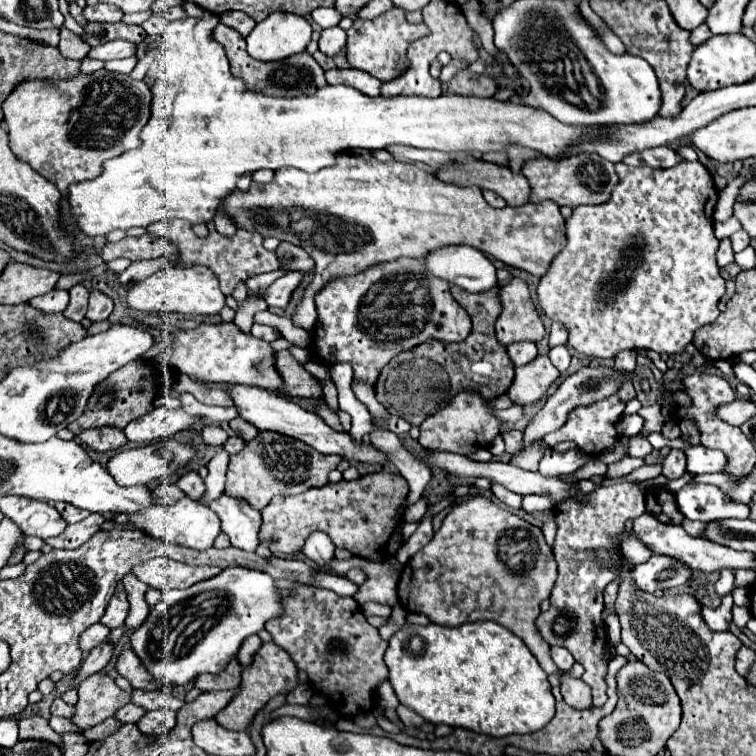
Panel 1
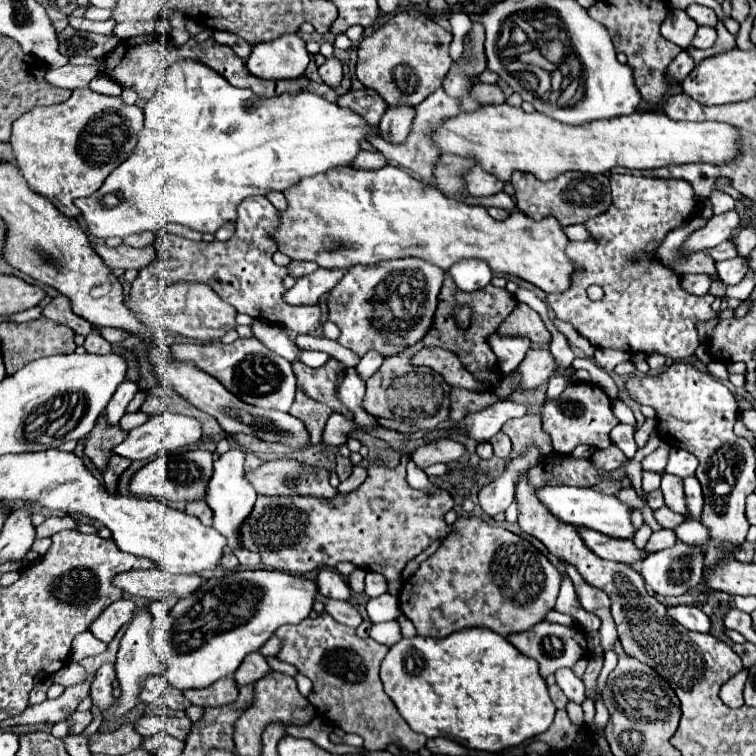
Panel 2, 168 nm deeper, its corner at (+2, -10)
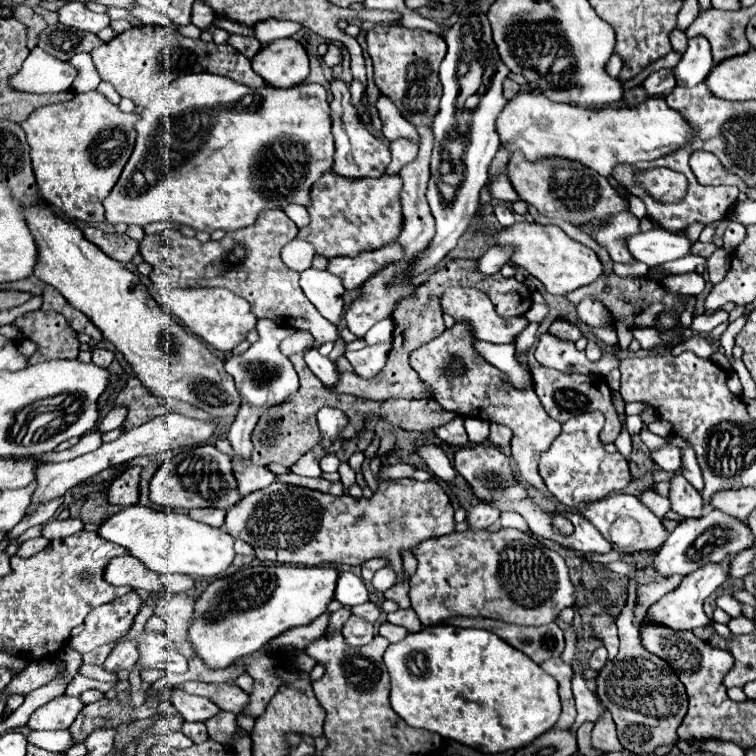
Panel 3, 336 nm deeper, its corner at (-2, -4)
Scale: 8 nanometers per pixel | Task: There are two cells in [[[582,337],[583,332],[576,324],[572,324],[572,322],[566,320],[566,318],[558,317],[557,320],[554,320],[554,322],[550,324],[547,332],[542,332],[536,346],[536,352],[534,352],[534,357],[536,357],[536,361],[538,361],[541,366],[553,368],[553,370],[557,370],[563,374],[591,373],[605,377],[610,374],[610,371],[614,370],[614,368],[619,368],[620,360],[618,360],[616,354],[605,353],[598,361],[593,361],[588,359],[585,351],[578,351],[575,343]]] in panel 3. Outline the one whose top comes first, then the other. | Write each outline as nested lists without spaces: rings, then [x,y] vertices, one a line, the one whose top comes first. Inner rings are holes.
[[[559,317],[550,324],[548,332],[556,337],[562,338],[562,340],[571,340],[571,342],[575,343],[583,337],[582,330],[580,330],[576,324],[572,324],[572,322],[566,320],[566,318]]]
[[[542,332],[534,357],[541,366],[553,368],[563,374],[598,374],[607,376],[614,368],[619,368],[616,354],[603,354],[598,361],[588,359],[585,351],[578,351],[575,342],[562,340],[550,332]]]

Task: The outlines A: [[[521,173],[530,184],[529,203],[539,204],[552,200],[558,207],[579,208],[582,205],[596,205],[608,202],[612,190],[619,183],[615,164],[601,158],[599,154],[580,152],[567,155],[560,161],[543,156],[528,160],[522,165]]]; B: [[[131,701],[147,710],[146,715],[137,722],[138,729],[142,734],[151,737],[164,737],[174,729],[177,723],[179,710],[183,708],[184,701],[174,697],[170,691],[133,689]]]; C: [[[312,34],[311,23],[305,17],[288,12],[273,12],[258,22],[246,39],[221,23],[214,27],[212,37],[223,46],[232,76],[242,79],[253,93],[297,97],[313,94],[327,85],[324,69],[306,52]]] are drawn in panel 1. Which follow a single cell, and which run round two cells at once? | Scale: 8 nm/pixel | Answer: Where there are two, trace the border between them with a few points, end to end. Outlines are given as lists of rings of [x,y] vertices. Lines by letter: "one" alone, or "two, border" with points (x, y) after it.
A: one
B: two, border (147, 711), (172, 709), (177, 713)
C: two, border (245, 39), (246, 51), (262, 61), (279, 60), (305, 51)

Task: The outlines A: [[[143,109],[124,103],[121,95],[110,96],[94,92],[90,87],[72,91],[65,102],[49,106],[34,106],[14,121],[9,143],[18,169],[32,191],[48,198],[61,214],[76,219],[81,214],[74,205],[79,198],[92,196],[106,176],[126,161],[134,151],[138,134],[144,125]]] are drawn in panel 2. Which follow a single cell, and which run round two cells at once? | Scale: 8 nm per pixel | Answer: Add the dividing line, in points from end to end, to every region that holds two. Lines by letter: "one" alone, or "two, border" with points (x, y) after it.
A: one

